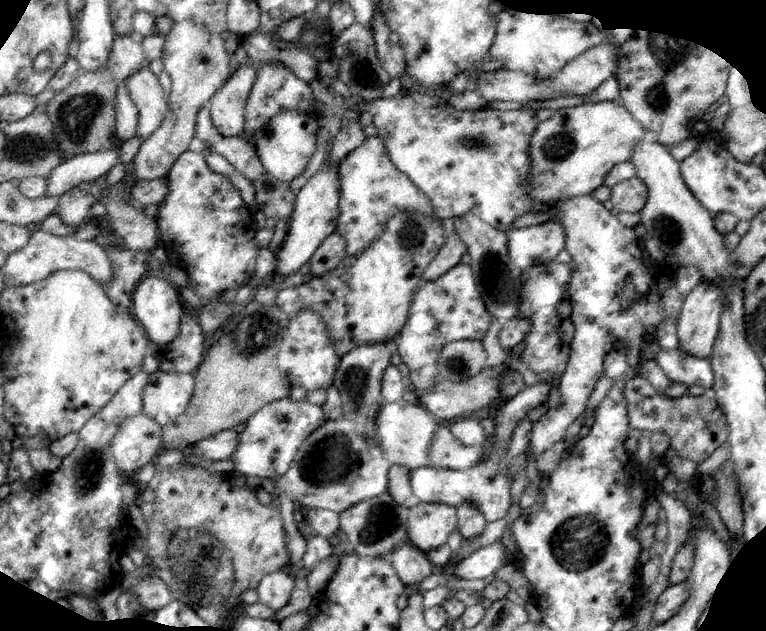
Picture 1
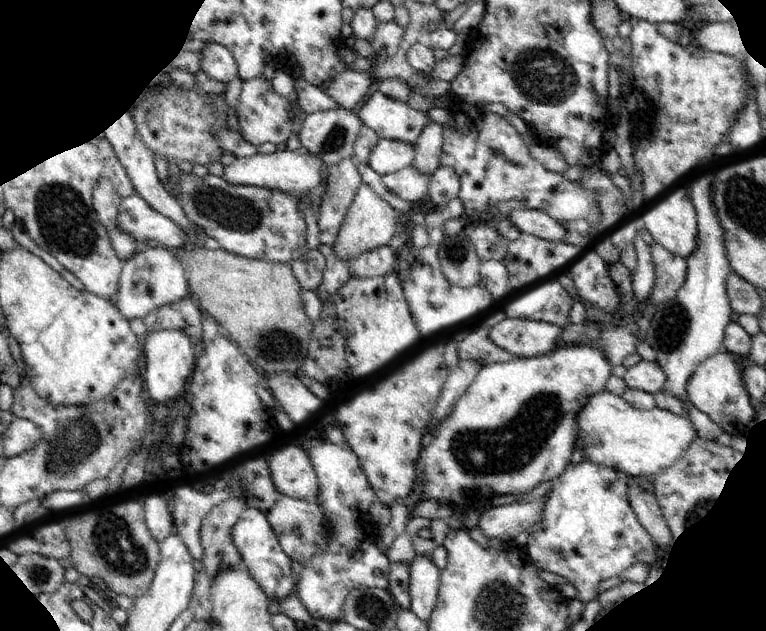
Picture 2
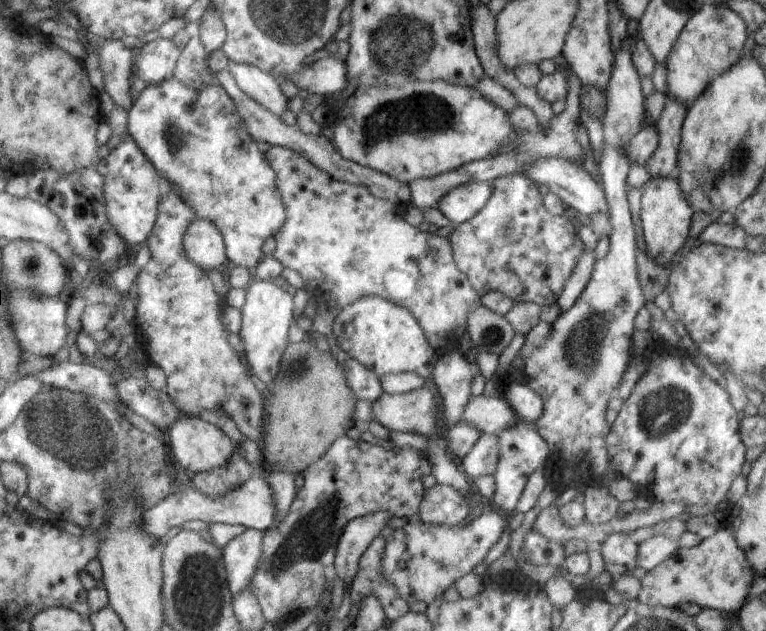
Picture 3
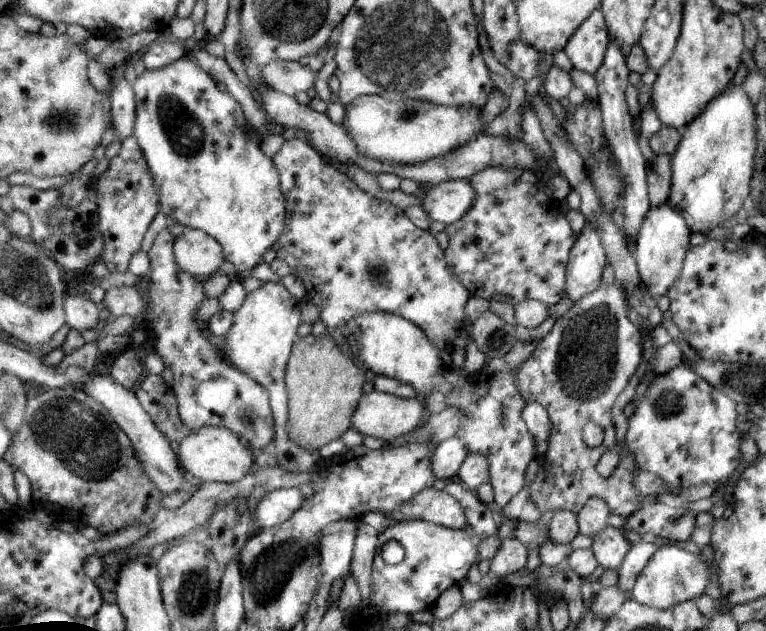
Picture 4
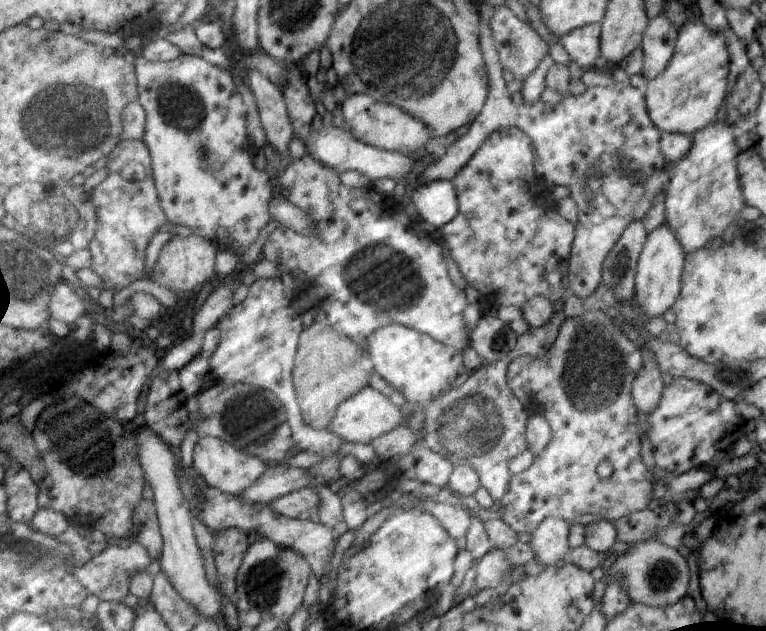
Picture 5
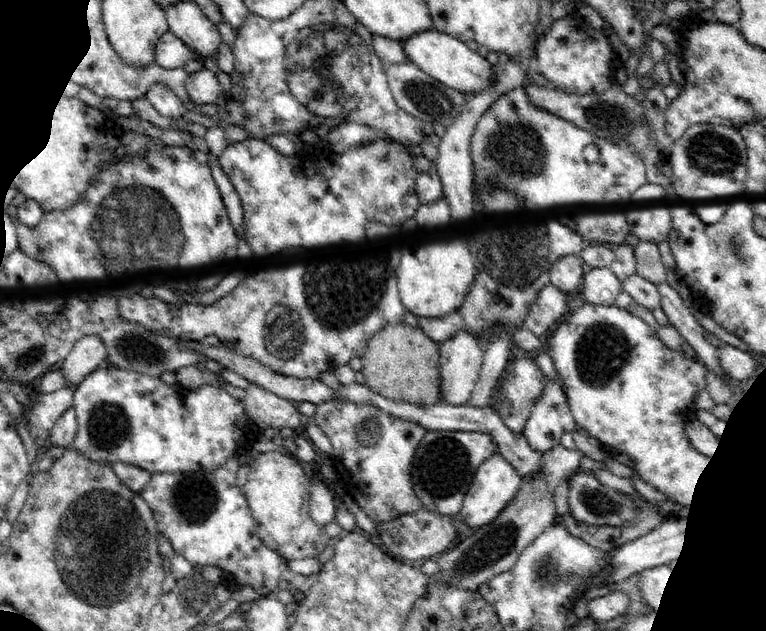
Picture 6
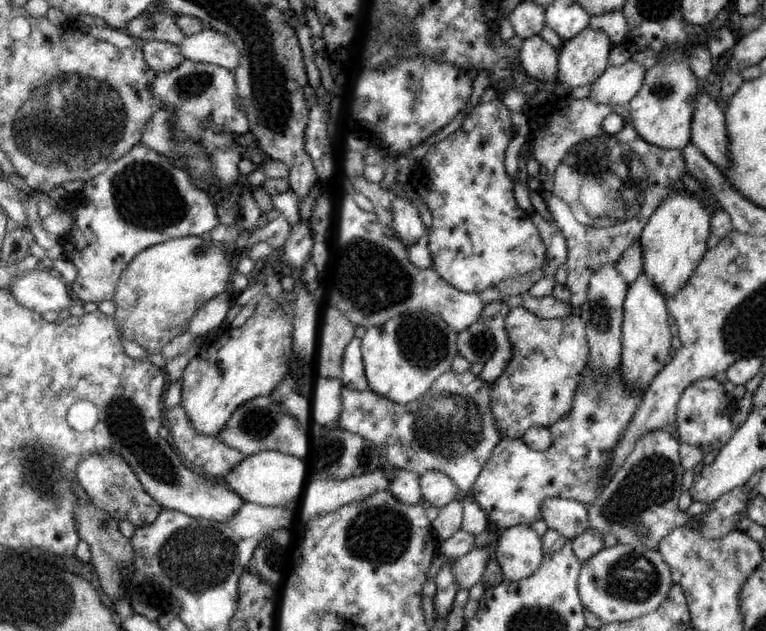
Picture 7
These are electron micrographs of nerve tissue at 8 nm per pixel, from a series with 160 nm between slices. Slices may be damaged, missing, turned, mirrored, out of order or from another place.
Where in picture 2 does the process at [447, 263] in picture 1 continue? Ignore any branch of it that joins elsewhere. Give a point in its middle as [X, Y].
[476, 346]

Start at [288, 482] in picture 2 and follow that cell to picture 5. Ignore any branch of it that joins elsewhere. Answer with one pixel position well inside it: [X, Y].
[187, 263]

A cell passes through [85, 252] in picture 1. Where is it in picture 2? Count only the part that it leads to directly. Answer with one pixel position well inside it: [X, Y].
[21, 435]

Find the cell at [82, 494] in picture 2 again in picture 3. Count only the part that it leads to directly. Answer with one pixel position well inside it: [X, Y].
[6, 409]

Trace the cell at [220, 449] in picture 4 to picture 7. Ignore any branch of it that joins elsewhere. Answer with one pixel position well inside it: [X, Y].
[267, 479]

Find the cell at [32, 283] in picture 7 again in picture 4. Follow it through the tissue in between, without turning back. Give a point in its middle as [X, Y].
[82, 313]

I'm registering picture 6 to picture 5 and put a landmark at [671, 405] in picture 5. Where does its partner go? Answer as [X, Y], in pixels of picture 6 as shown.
[555, 81]

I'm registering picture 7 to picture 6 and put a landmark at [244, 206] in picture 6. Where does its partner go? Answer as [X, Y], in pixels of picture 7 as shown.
[449, 138]

